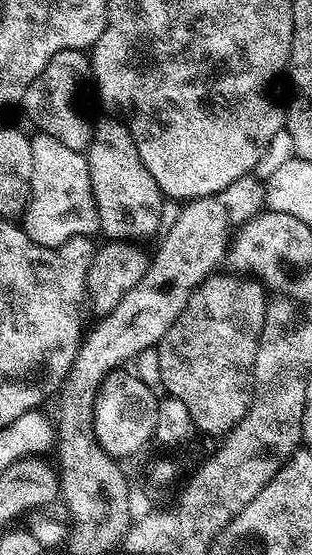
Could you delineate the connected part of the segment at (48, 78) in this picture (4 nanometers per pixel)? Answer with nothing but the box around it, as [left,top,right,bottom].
[20,49,94,153]

